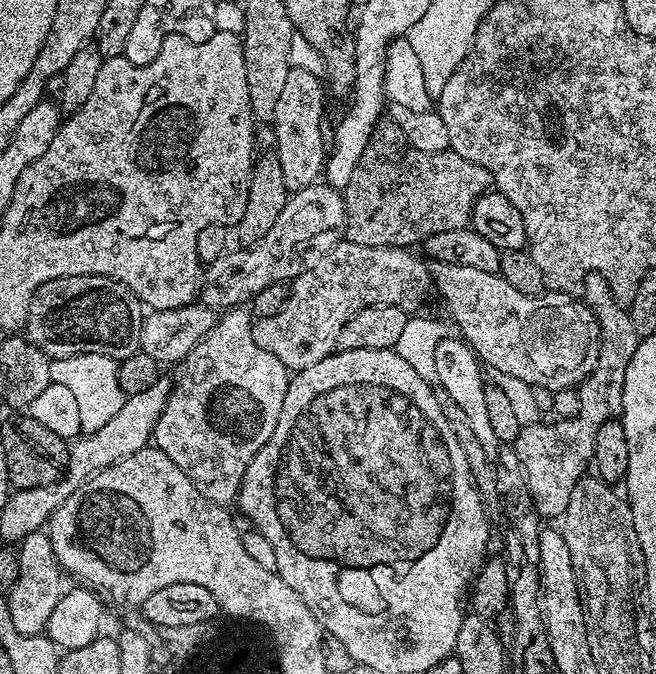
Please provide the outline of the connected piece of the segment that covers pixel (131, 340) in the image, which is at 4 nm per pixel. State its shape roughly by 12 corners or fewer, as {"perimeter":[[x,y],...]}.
{"perimeter":[[104,276],[33,294],[26,339],[52,360],[138,352],[125,293]]}

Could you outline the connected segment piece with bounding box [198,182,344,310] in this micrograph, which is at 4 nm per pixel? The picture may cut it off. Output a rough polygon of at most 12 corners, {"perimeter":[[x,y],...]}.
{"perimeter":[[293,192],[266,238],[203,269],[199,303],[247,305],[341,243],[344,197]]}

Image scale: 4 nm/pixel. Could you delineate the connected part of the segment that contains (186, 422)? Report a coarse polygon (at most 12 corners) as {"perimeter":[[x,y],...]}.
{"perimeter":[[251,331],[179,365],[154,444],[209,502],[239,497],[290,372]]}

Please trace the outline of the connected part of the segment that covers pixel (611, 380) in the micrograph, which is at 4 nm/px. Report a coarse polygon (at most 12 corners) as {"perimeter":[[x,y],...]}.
{"perimeter":[[602,274],[582,304],[600,329],[573,420],[528,424],[515,463],[537,516],[559,518],[595,432],[622,413],[638,337]]}

